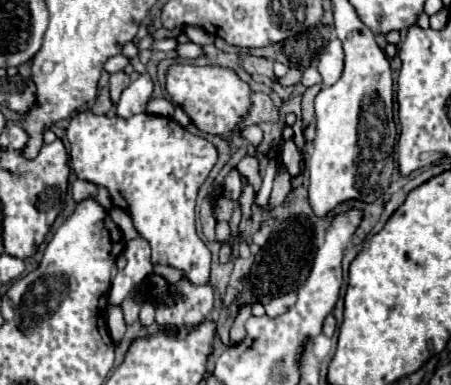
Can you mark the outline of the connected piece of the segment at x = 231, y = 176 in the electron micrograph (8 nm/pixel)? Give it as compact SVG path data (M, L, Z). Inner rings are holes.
M229 170L227 176L223 178L223 184L221 184L221 194L227 196L227 198L237 198L241 194L241 178L239 178L239 172L237 170Z

